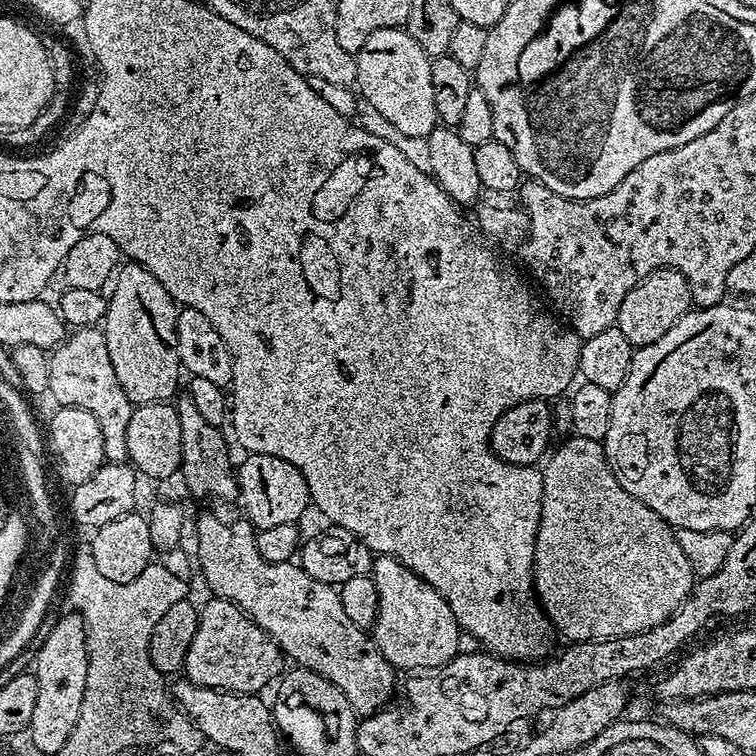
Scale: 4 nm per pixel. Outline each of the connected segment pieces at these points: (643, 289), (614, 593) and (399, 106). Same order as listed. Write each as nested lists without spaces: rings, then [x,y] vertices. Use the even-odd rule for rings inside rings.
[[[659,268],[646,274],[646,278],[622,298],[614,326],[626,334],[626,342],[630,342],[633,349],[638,349],[650,346],[650,342],[658,342],[658,338],[662,338],[662,334],[666,334],[666,330],[670,330],[670,326],[674,326],[674,322],[692,307],[692,291],[684,275],[673,268]]]
[[[575,434],[569,437],[565,444],[557,443],[542,464],[542,512],[532,567],[540,607],[552,621],[553,629],[568,642],[609,640],[650,630],[681,608],[692,592],[694,577],[718,574],[726,554],[730,554],[733,533],[681,528],[674,531],[646,502],[638,502],[638,498],[622,490],[610,470],[601,441]]]
[[[404,28],[374,30],[355,53],[359,95],[393,128],[404,136],[426,138],[438,126],[434,110],[434,86],[430,86],[431,59]]]

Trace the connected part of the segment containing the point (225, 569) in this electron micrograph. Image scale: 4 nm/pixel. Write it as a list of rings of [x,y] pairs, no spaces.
[[[216,516],[202,517],[196,524],[196,556],[200,559],[200,572],[213,597],[242,609],[279,646],[281,653],[292,659],[293,665],[308,668],[334,682],[334,686],[346,694],[350,706],[361,717],[379,712],[393,699],[392,691],[398,688],[397,669],[380,653],[375,639],[365,629],[350,622],[346,610],[342,610],[339,591],[333,585],[318,582],[318,578],[310,578],[299,563],[266,562],[258,554],[256,532],[247,519],[240,518],[237,524],[227,524]]]

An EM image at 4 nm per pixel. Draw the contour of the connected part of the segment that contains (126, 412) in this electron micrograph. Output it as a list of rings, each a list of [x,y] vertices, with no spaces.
[[[77,327],[75,330],[69,331],[60,343],[51,349],[48,357],[48,392],[57,400],[55,402],[57,405],[66,408],[81,408],[94,414],[94,418],[102,430],[104,451],[109,461],[124,462],[128,460],[126,426],[134,405],[126,398],[124,391],[118,386],[117,379],[114,378],[114,368],[110,366],[110,356],[106,350],[104,333],[99,327]]]

